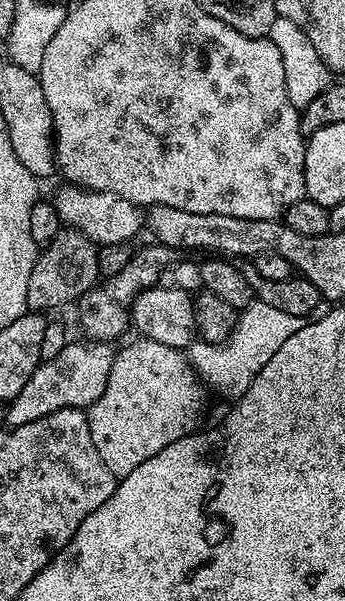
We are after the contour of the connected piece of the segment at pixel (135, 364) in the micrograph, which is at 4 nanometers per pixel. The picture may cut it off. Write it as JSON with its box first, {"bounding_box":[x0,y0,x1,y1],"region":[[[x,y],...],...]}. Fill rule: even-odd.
{"bounding_box":[87,340,203,479],"region":[[[136,340],[126,349],[116,350],[107,387],[103,395],[99,395],[99,399],[87,410],[91,443],[95,443],[99,459],[107,463],[107,471],[111,471],[118,479],[131,475],[131,471],[135,471],[139,463],[147,463],[147,459],[151,459],[151,455],[159,455],[159,451],[163,451],[167,443],[183,439],[202,424],[200,421],[203,382],[189,364],[188,356],[182,350],[172,349],[163,343]]]}

